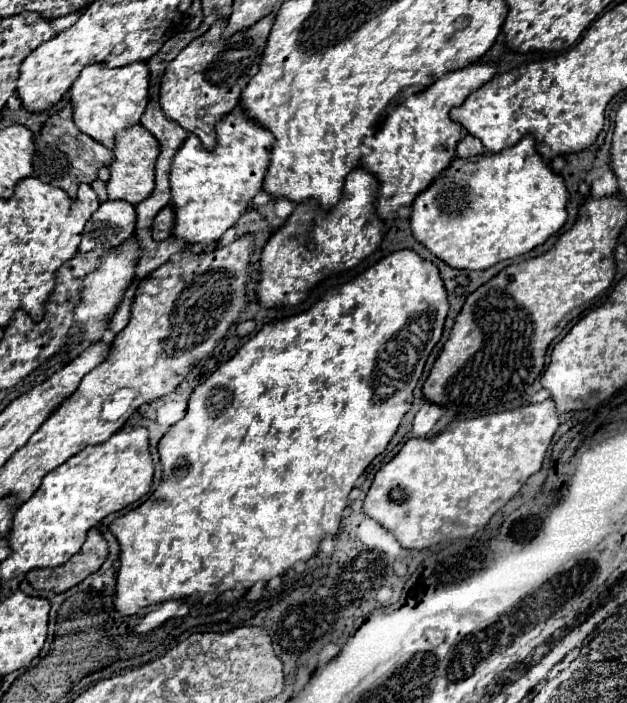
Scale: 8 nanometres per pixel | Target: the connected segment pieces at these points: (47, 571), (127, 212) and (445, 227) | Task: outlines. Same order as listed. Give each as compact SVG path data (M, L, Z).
M98 528L88 530L88 538L80 552L62 566L56 568L38 568L26 574L26 580L36 590L52 590L64 592L78 582L82 582L88 574L96 572L108 556L108 542L102 538Z
M124 200L102 202L100 208L88 218L84 226L84 236L80 242L80 252L106 250L118 246L122 240L130 238L136 228L136 210Z
M524 136L516 146L502 152L482 152L482 156L460 158L454 156L450 166L412 202L412 234L434 256L444 260L452 268L460 270L484 270L496 262L520 256L546 242L566 222L566 204L570 194L564 178L552 172L550 164L536 152L534 136Z

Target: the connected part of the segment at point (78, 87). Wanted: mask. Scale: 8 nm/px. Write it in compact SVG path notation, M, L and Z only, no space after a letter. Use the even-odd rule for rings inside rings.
M136 62L120 68L108 68L106 64L86 66L76 78L74 86L70 88L76 126L84 134L112 148L114 138L120 130L140 122L144 108L148 104L148 78L150 78L148 62Z

